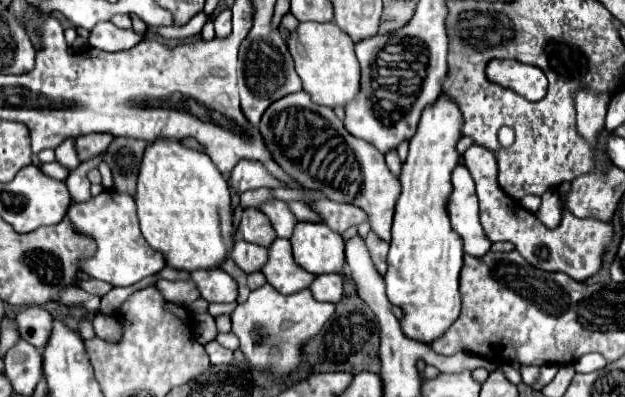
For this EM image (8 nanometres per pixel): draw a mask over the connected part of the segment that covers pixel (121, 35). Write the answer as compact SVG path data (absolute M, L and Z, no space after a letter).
M98 22L88 36L90 46L106 50L106 52L116 52L116 50L126 50L136 46L138 42L144 40L144 34L134 32L134 28L120 30L112 22Z

